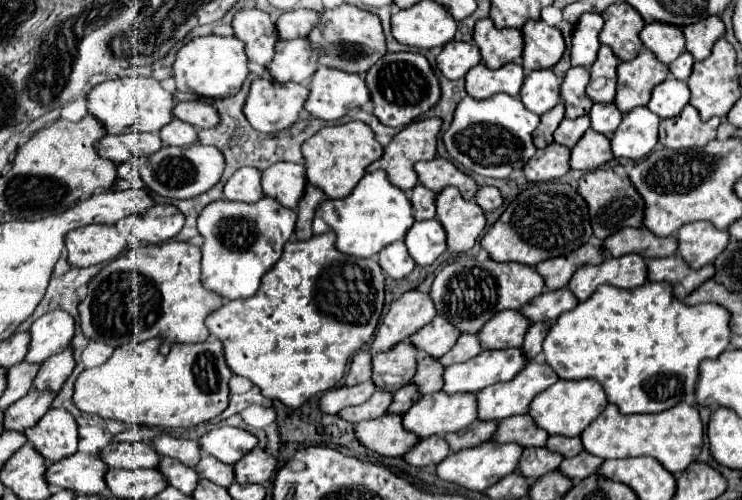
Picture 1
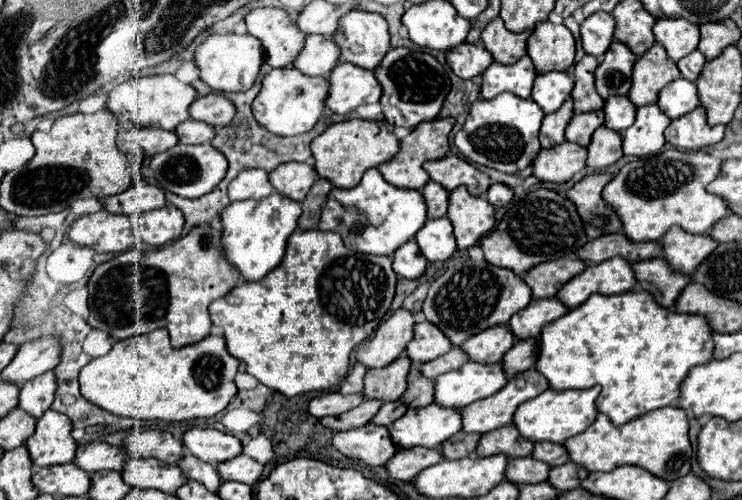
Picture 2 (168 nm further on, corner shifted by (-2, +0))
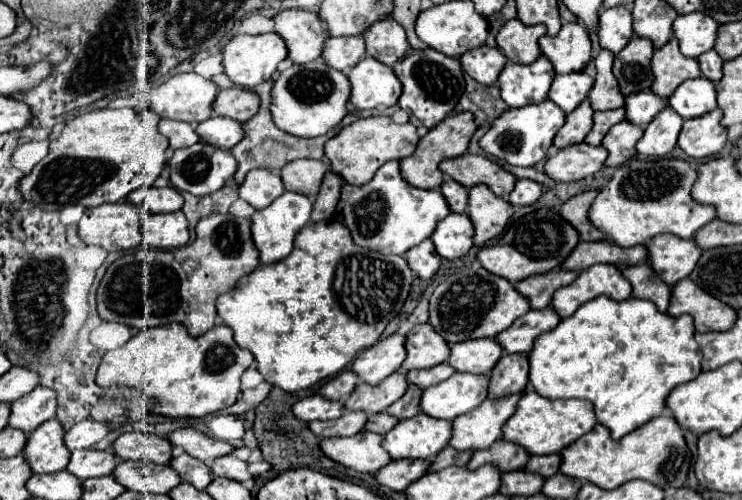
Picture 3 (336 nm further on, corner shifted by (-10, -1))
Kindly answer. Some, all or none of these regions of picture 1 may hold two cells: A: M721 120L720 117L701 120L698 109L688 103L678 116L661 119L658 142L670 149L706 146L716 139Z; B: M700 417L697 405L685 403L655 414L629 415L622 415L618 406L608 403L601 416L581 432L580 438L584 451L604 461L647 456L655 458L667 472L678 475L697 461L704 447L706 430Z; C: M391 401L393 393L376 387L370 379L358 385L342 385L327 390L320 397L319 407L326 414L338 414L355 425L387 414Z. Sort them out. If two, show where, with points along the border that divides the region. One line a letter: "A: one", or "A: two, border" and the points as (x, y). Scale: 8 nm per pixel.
A: one
B: one
C: two, border (377, 387), (361, 403), (348, 405), (337, 413)

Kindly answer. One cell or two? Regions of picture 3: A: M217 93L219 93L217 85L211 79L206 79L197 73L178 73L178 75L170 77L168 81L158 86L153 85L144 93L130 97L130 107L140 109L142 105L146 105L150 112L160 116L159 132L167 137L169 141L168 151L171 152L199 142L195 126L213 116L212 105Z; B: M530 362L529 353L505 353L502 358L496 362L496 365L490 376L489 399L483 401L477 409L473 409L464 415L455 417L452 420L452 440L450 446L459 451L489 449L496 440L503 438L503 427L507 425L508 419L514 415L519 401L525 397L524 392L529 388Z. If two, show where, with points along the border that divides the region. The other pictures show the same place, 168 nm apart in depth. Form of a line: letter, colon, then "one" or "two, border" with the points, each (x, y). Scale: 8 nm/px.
A: two, border (161, 118), (184, 120), (195, 125)
B: two, border (523, 392), (513, 392), (509, 395), (489, 398)

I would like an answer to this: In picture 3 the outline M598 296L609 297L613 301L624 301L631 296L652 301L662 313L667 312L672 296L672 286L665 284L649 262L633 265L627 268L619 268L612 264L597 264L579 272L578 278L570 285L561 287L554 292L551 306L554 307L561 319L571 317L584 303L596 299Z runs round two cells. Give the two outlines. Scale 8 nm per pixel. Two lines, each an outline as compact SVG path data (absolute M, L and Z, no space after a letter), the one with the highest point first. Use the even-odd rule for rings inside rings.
M649 262L622 269L624 276L632 284L632 296L652 301L662 313L667 312L672 296L672 286L665 284Z
M597 264L579 272L578 278L570 285L561 287L554 292L551 306L554 307L561 319L571 317L584 303L596 299L598 296L609 297L613 301L624 301L632 296L632 284L623 275L622 269L612 264Z

